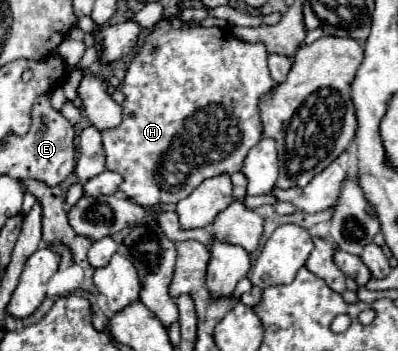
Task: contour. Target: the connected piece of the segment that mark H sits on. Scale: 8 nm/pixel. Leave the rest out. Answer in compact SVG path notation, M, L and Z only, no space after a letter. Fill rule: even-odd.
M160 21L154 31L148 35L146 43L138 49L138 53L134 55L126 77L120 85L122 93L126 95L124 101L124 119L122 125L116 127L114 131L104 131L102 133L102 141L104 141L104 151L106 151L106 167L108 171L116 171L124 177L124 183L120 187L120 191L134 203L138 205L158 205L158 203L178 203L180 199L188 197L204 179L214 177L218 173L236 173L242 169L244 159L248 155L248 151L258 145L260 137L262 137L262 119L260 119L260 97L266 93L272 93L272 89L276 87L270 71L268 71L268 51L264 43L246 43L238 37L232 35L232 31L222 29L222 27L194 27L194 29L186 29L180 25L180 21L174 21L172 25L168 25L166 21Z

